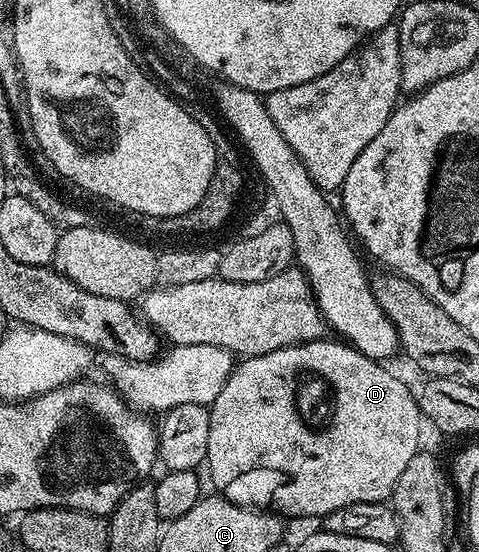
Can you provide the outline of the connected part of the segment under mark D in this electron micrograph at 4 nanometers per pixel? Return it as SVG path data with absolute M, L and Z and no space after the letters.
M318 340L316 342L304 342L303 344L295 344L287 348L279 348L275 352L267 352L263 356L255 356L254 358L247 358L238 361L234 365L231 376L227 380L227 384L223 384L223 388L219 392L219 396L215 396L213 405L209 407L209 415L211 416L211 436L207 436L207 467L209 466L209 478L213 481L213 486L220 497L226 498L234 502L236 506L248 506L250 508L268 508L270 511L276 512L278 515L286 516L290 514L293 518L317 518L317 520L324 519L326 514L335 512L339 508L343 508L347 504L363 504L364 502L385 502L392 499L393 489L399 480L399 476L403 476L403 468L407 468L407 464L411 460L411 456L419 453L417 446L421 442L421 422L423 426L423 415L418 399L409 391L409 386L401 378L396 378L391 371L388 370L388 365L382 364L378 359L368 358L360 354L354 346L346 344L341 340L333 340L337 342L329 342L330 340Z

